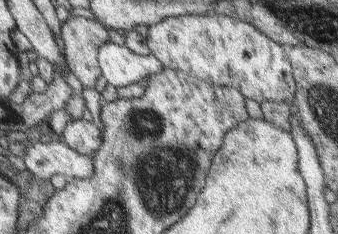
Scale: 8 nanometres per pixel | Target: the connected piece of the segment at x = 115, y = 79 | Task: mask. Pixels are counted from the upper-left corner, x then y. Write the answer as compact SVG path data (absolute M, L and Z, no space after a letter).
M110 42L101 46L99 61L105 79L115 88L140 83L150 75L142 65L142 56L124 45Z

